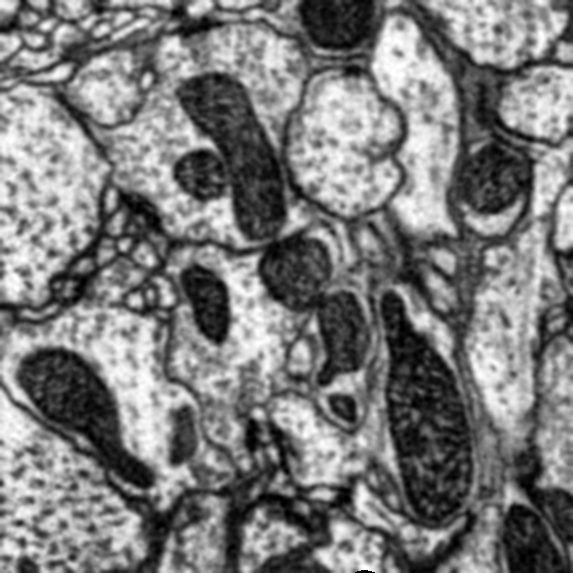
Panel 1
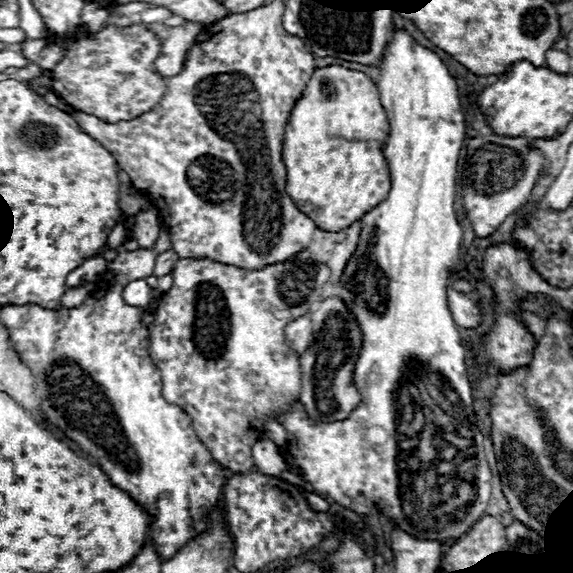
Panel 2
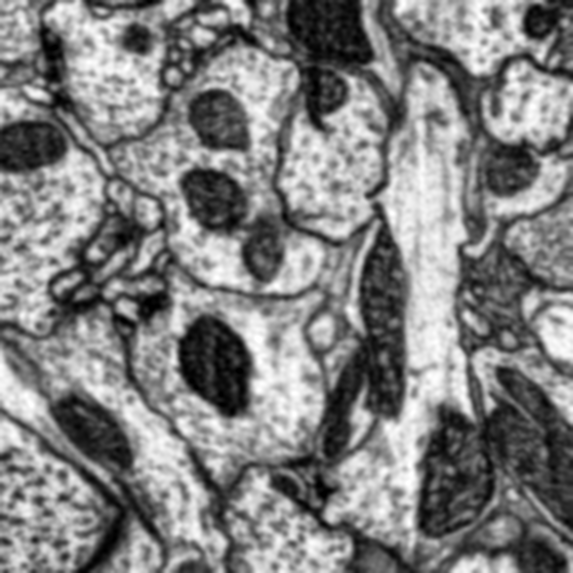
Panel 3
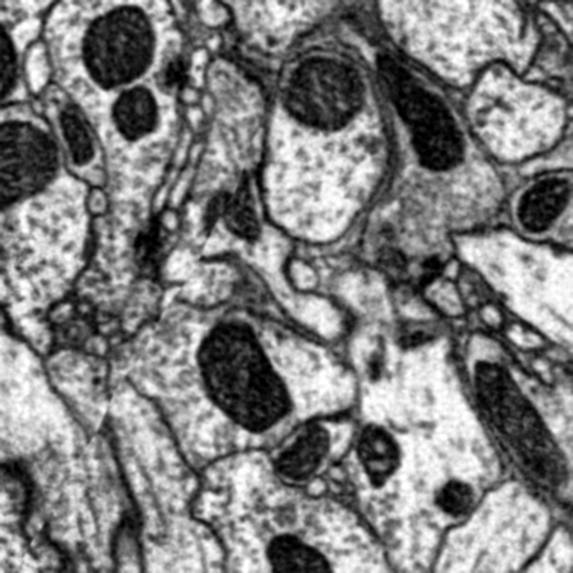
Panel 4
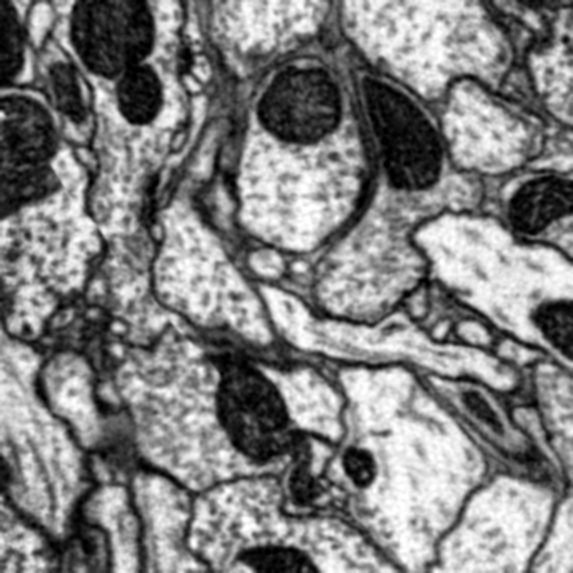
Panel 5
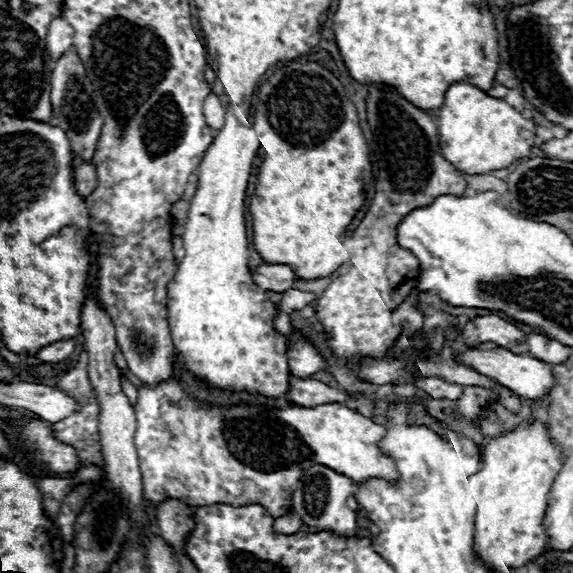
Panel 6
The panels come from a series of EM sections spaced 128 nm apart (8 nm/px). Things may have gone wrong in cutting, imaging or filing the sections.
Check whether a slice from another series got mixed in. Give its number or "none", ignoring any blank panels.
none

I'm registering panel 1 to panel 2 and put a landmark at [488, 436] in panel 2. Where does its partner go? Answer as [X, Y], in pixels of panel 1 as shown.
[486, 430]

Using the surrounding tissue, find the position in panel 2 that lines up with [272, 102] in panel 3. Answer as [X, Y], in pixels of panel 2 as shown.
[278, 86]

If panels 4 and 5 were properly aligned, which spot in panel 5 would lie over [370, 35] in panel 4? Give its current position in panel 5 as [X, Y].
[345, 39]

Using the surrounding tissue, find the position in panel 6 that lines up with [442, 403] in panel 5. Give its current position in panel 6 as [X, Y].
[452, 399]

